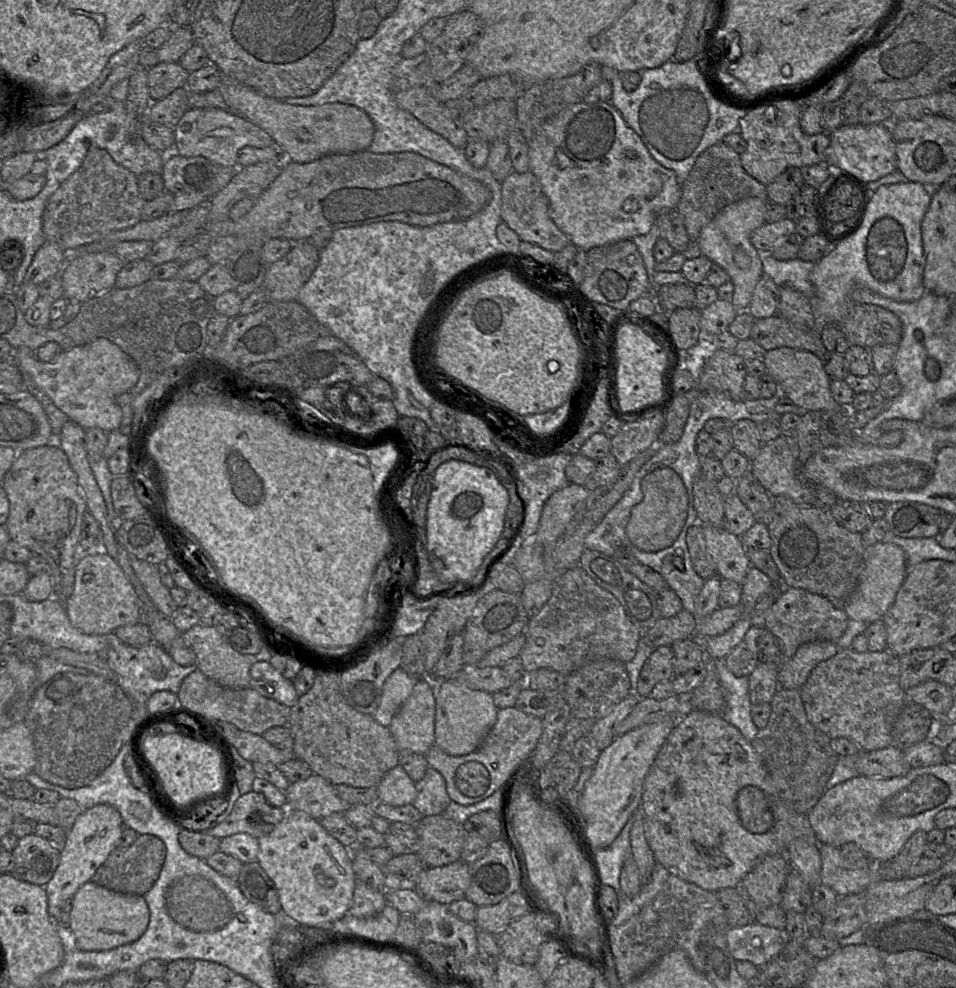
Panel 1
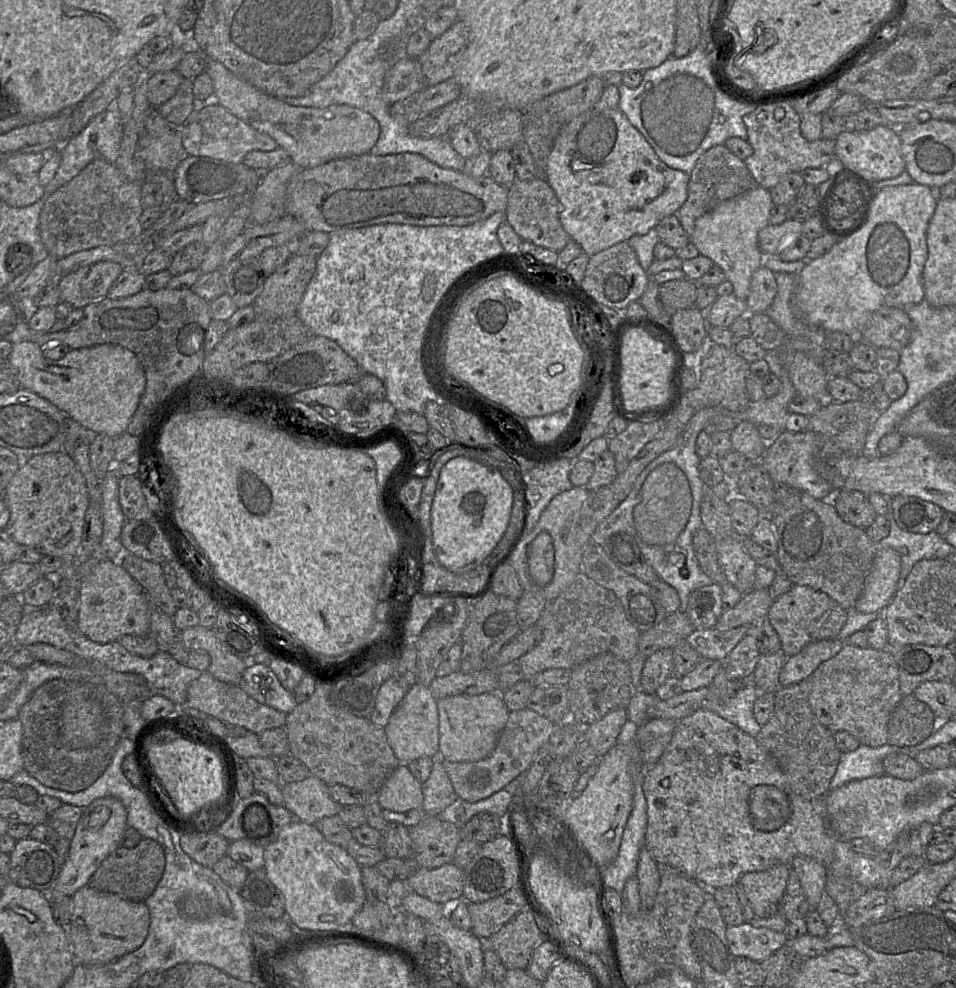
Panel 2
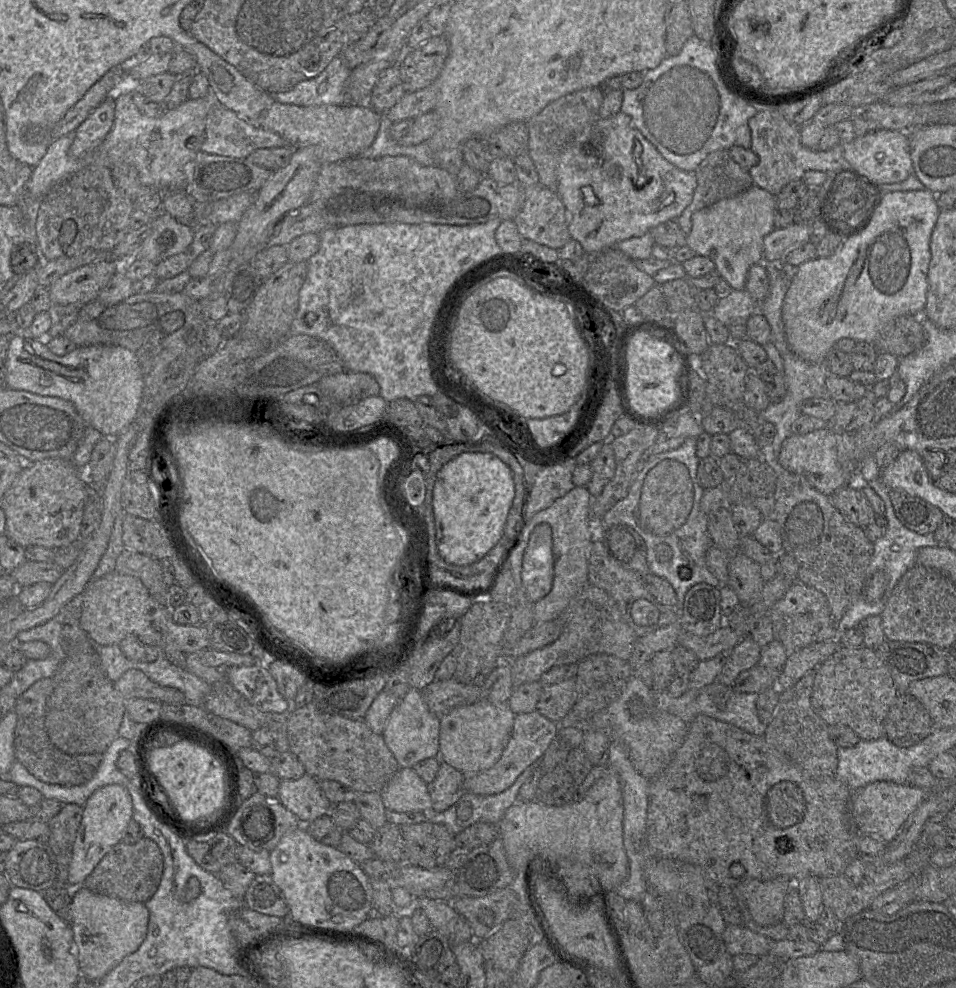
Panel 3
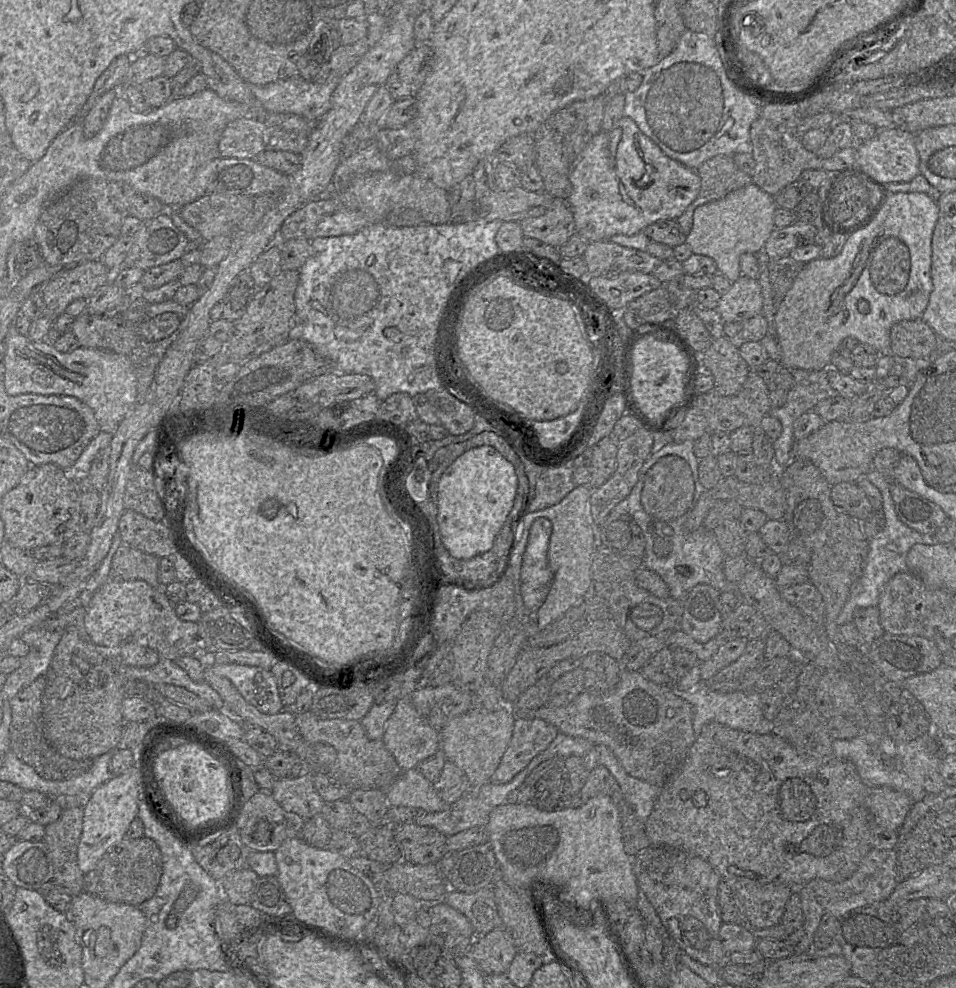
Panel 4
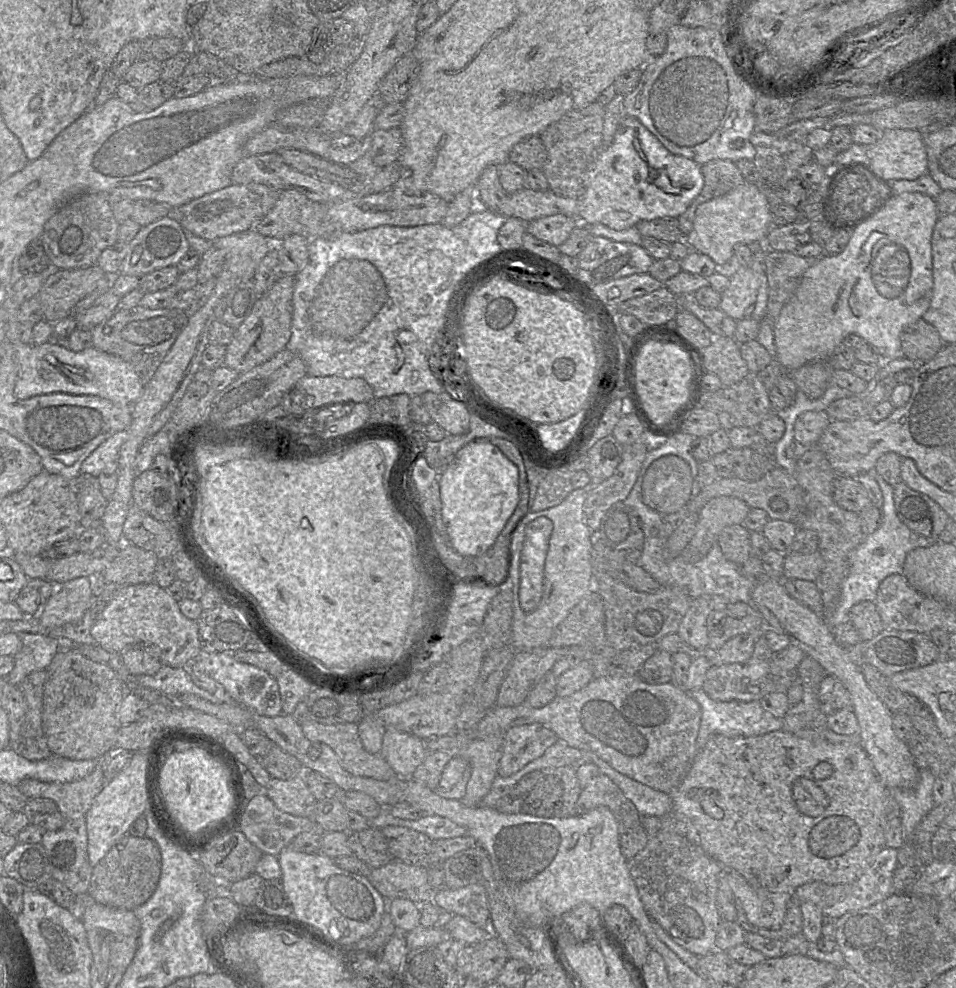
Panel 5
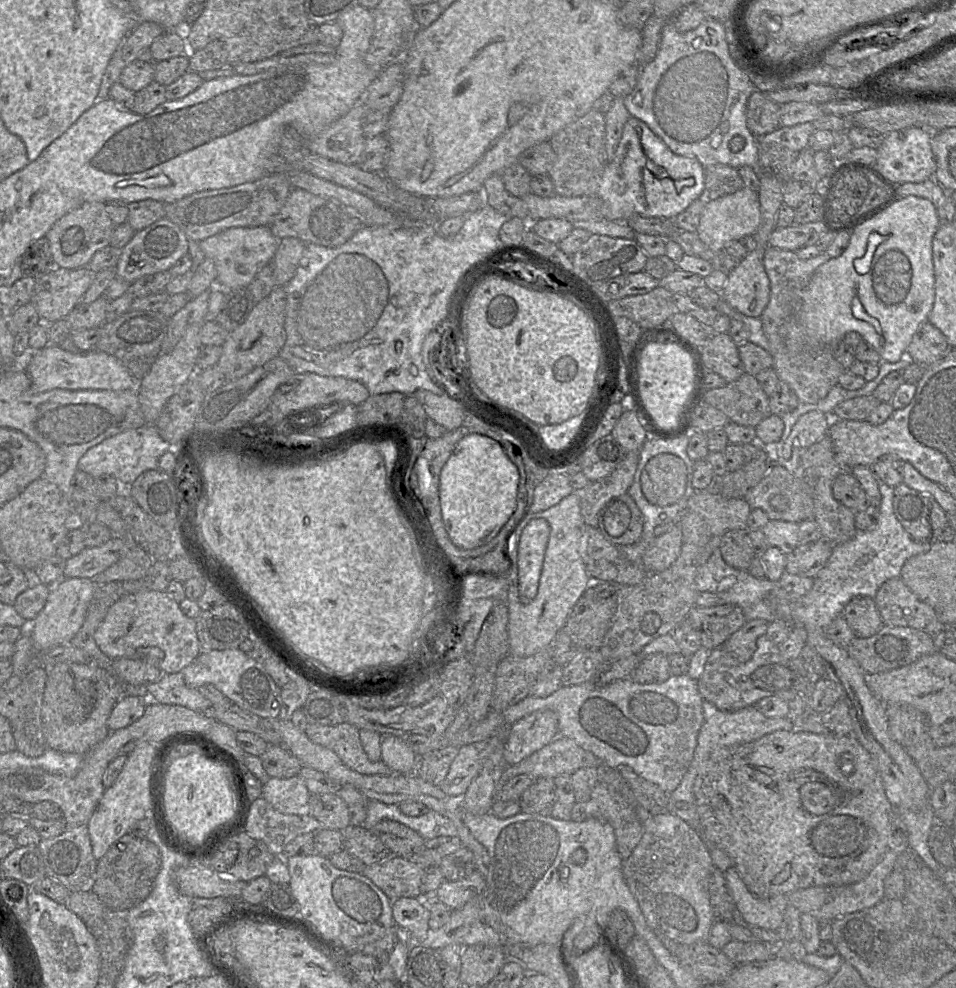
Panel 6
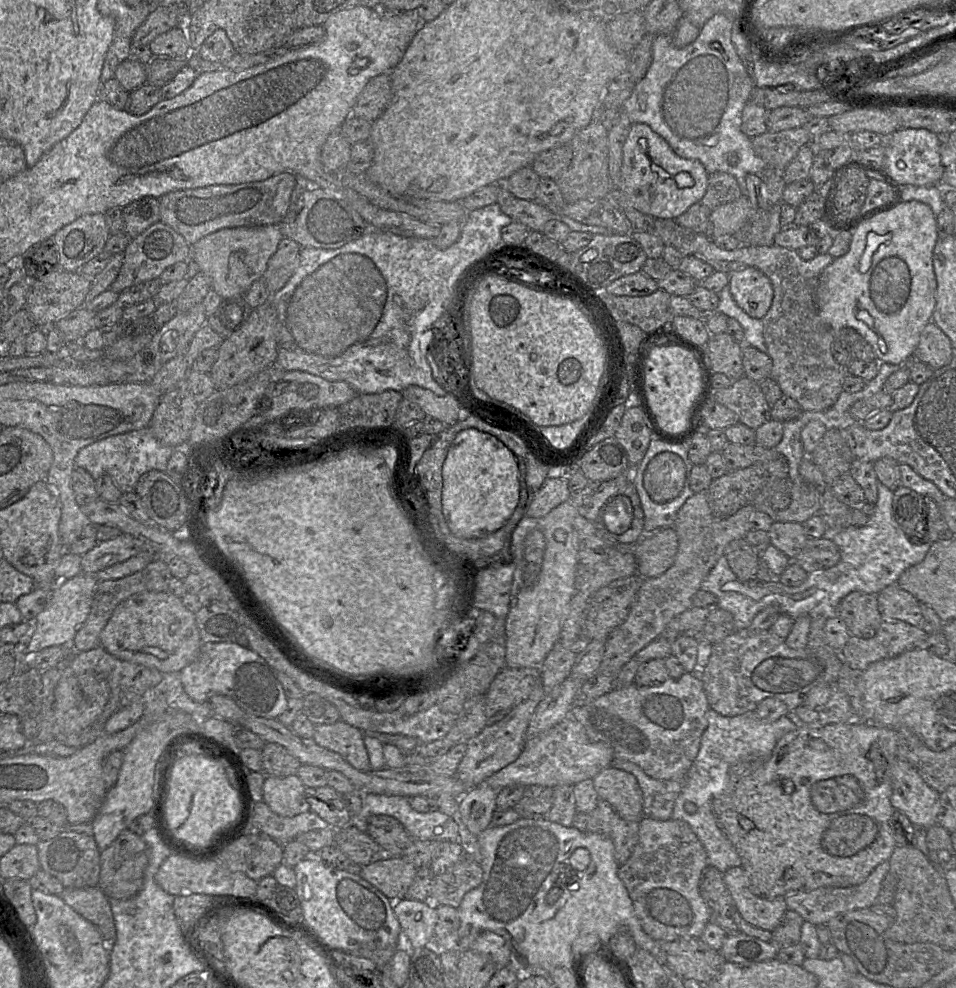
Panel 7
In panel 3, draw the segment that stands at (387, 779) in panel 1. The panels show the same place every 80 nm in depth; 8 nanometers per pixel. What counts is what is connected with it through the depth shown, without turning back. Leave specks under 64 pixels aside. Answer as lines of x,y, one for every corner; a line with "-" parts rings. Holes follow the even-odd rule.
400,768
381,791
381,797
385,808
396,812
429,812
432,808
428,784
413,768

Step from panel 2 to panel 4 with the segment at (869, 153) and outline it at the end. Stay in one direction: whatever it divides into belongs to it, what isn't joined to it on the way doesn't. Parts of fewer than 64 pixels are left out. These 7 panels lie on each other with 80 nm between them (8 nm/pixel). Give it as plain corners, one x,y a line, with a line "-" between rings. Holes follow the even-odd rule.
896,126
879,130
870,141
856,143
856,165
875,180
886,184
910,182
920,174
915,134

